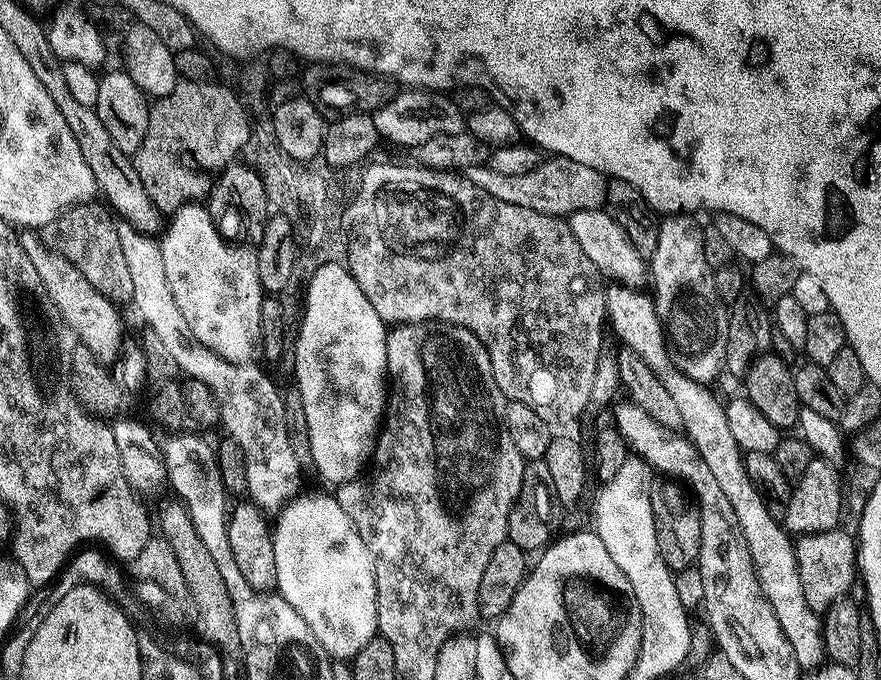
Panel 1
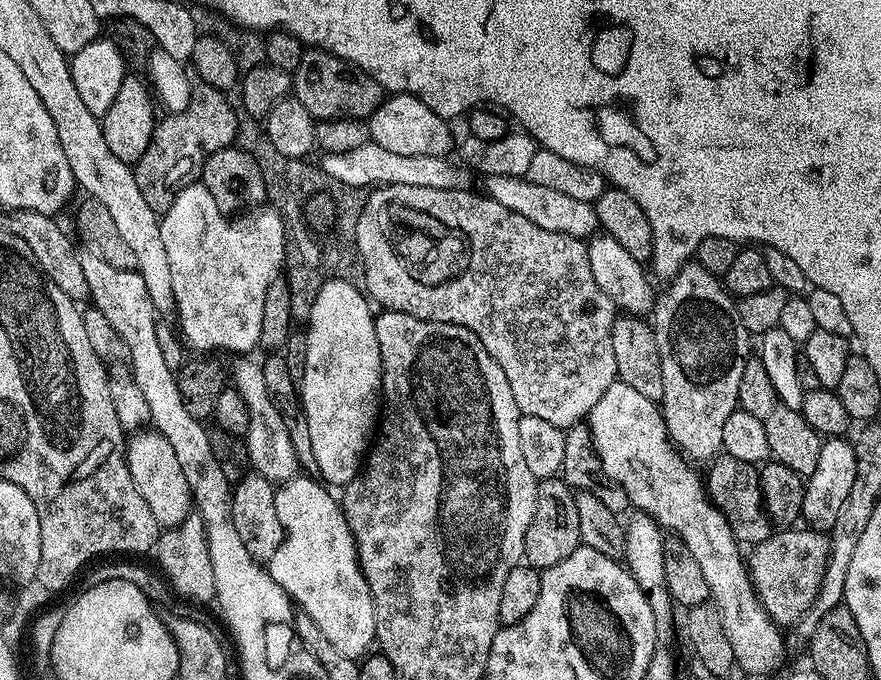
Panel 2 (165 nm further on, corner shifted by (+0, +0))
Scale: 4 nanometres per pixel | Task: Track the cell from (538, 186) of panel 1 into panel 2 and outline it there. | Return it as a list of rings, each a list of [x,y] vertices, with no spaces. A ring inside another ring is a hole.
[[[371,142],[358,146],[358,150],[326,152],[319,157],[320,168],[337,185],[347,188],[371,189],[373,186],[393,184],[394,186],[430,186],[430,190],[450,190],[464,188],[463,167],[455,168],[451,159],[430,154],[393,154]]]

